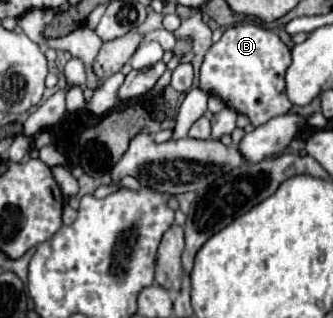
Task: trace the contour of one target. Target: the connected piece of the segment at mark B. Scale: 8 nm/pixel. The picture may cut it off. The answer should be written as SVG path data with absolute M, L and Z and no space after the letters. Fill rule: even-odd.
M237 24L227 28L221 40L207 50L199 70L199 88L215 94L235 112L245 114L253 126L261 126L273 116L289 112L293 106L283 96L283 72L287 64L291 64L289 48L275 32L255 24Z

